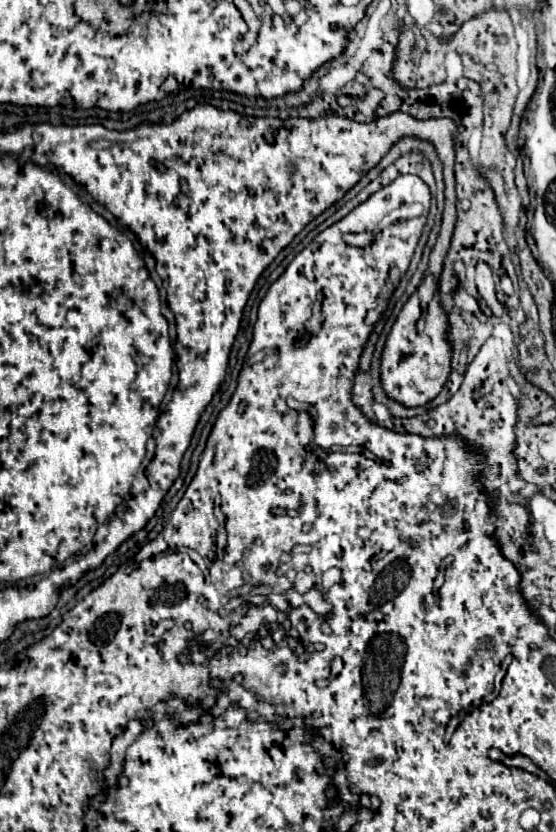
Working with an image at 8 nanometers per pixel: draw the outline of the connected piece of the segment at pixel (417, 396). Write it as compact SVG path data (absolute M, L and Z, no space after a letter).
M413 294L405 302L399 316L395 318L391 332L387 334L381 352L381 386L387 398L399 402L405 408L417 408L425 406L441 392L451 372L451 348L447 342L447 326L447 316L439 304L439 296L435 296L427 304L425 312L419 304L417 294Z

